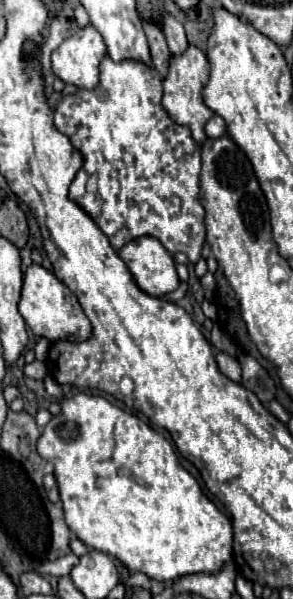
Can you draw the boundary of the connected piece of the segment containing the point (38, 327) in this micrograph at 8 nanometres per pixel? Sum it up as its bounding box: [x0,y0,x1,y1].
[19,265,91,341]

